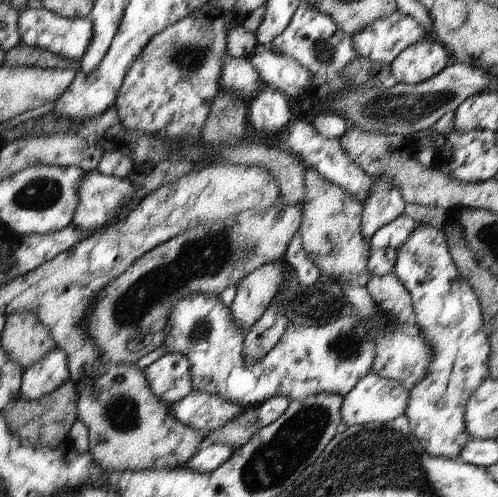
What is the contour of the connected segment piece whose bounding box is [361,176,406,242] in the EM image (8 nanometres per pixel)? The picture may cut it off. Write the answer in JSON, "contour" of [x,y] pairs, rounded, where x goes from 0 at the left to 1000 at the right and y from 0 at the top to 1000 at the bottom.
{"contour":[[[755,354],[749,358],[751,370],[739,402],[729,408],[725,439],[727,475],[735,487],[743,487],[755,467],[805,435],[815,408],[803,378],[795,378],[787,366],[755,360]]]}

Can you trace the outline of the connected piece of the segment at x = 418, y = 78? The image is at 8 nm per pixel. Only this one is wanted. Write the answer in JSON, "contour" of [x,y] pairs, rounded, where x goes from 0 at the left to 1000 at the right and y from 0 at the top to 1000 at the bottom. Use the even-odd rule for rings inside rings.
{"contour":[[[863,74],[807,101],[781,133],[799,167],[835,171],[884,149],[902,119],[892,91]]]}

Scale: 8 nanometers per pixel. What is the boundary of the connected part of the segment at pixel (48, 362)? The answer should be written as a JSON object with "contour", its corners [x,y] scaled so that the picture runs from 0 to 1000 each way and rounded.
{"contour":[[[120,702],[100,704],[80,728],[46,744],[38,797],[74,805],[108,789],[124,769],[141,763],[133,712]]]}

